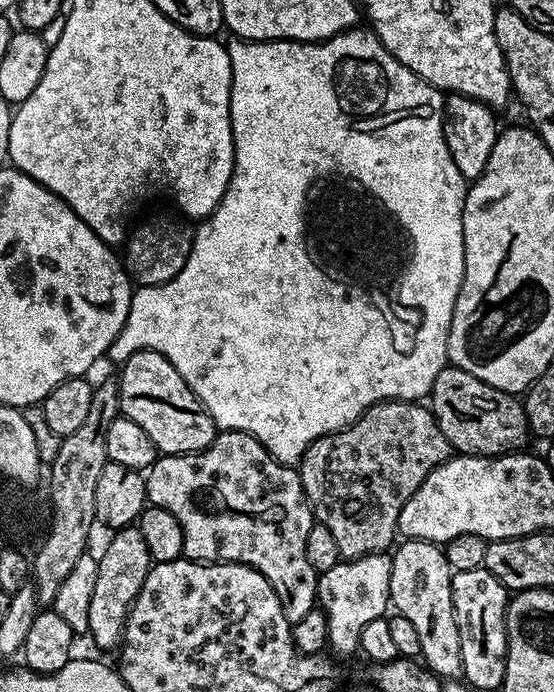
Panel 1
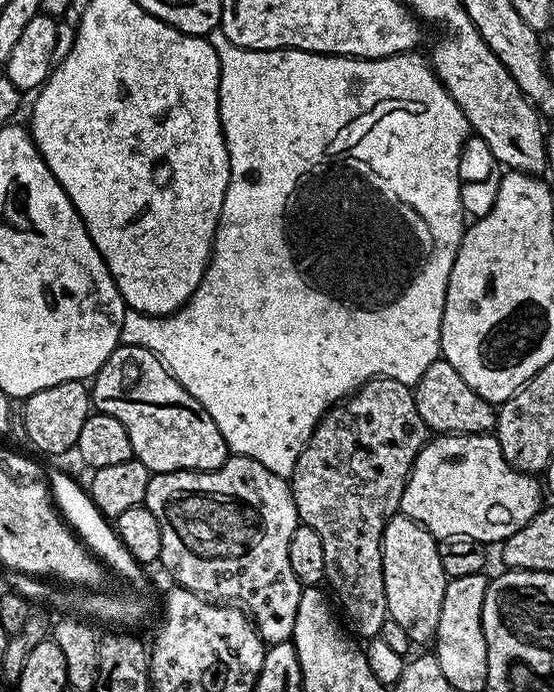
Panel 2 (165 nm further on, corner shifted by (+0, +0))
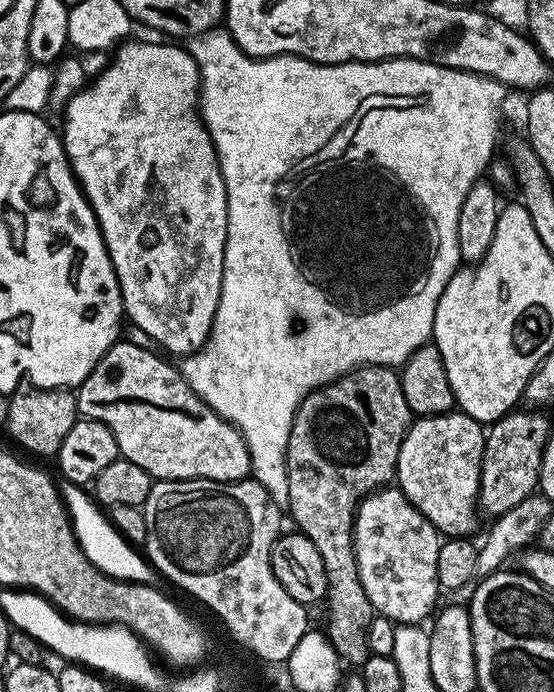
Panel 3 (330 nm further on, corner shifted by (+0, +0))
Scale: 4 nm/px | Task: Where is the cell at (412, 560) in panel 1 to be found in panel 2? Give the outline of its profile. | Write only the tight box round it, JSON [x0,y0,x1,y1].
[382,514,449,644]

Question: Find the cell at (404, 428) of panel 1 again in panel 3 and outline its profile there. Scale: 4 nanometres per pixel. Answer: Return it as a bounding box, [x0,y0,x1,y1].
[286,366,414,666]

